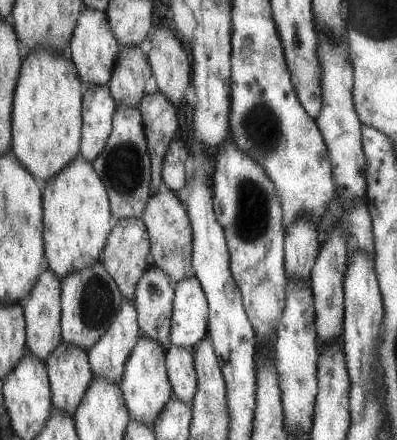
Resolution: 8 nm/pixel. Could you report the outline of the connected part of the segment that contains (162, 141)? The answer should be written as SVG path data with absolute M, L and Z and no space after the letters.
M160 93L143 95L138 103L139 112L143 121L146 136L148 155L150 155L150 185L148 195L156 193L160 187L162 157L166 153L166 147L175 139L178 122L176 122L176 107Z

